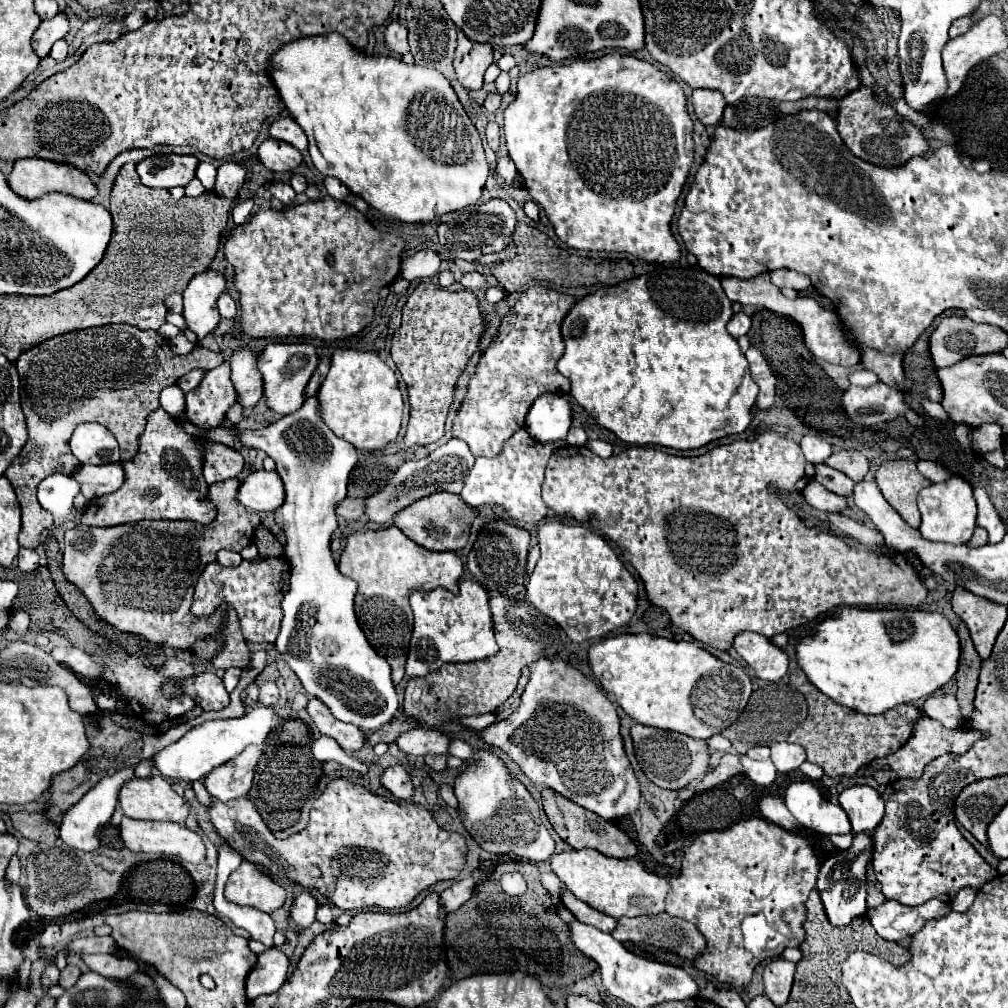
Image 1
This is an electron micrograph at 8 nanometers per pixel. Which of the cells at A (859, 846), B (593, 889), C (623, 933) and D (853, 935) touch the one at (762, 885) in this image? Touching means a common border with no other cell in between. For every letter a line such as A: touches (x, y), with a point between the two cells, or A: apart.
A: touches (817, 874)
B: touches (667, 894)
C: touches (695, 927)
D: touches (806, 917)

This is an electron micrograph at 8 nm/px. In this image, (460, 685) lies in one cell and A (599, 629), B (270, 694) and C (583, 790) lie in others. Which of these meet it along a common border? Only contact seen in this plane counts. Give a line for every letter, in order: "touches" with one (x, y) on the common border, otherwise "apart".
A: touches (544, 614)
B: apart
C: touches (542, 657)

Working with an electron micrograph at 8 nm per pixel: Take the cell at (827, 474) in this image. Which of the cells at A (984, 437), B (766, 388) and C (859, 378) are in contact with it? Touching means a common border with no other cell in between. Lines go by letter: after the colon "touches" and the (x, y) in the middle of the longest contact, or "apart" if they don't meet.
A: apart
B: apart
C: apart

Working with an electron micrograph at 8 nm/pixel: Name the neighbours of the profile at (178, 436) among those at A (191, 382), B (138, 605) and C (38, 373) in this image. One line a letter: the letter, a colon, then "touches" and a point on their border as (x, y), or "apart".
A: apart
B: touches (161, 519)
C: touches (139, 437)

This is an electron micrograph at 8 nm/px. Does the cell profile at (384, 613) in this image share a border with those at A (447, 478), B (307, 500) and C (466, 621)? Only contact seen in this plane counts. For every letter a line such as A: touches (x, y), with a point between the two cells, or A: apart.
A: touches (384, 525)
B: touches (359, 624)
C: touches (413, 613)

